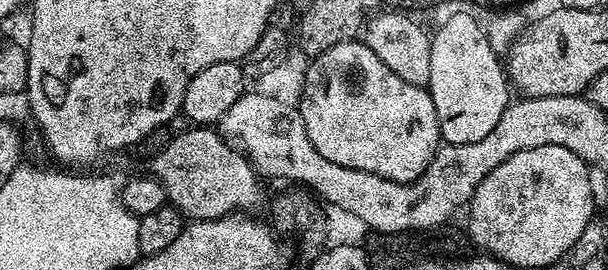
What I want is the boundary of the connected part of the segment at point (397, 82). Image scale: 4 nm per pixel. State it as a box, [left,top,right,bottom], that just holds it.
[296,39,442,184]

